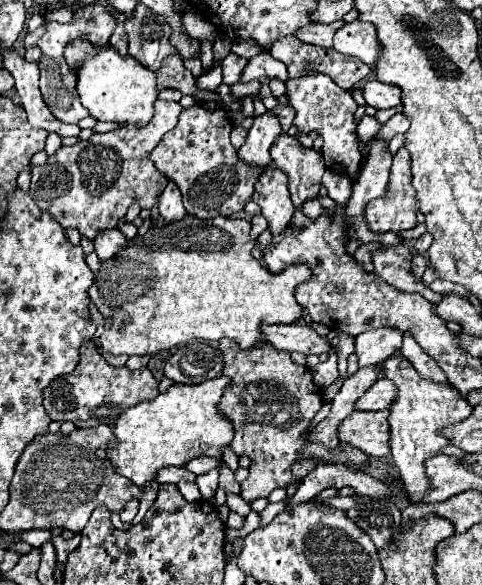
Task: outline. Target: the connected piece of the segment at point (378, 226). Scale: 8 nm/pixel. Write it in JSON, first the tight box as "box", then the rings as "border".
{"box":[364,146,418,232],"border":[[[402,146],[394,154],[394,164],[390,172],[390,190],[386,198],[378,198],[366,204],[364,208],[364,220],[372,232],[402,232],[408,228],[416,226],[416,212],[418,212],[418,200],[416,200],[416,190],[412,188],[412,172],[410,172],[410,154]]]}

